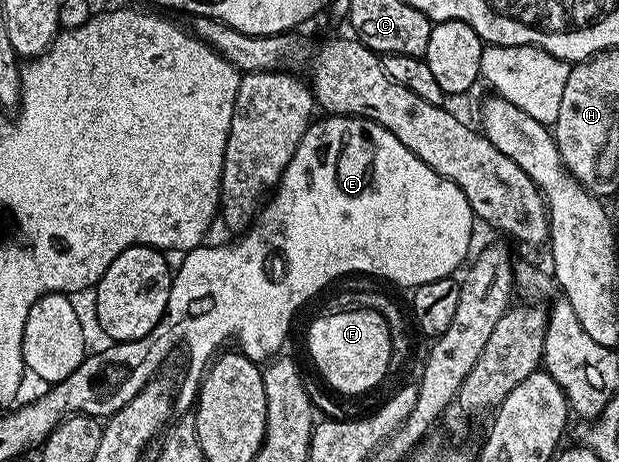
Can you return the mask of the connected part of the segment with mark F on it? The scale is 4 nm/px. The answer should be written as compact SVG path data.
M335 308L332 314L323 314L311 322L307 330L307 350L319 369L319 374L339 394L363 394L371 390L387 374L391 366L391 330L385 320L372 310L344 310Z

